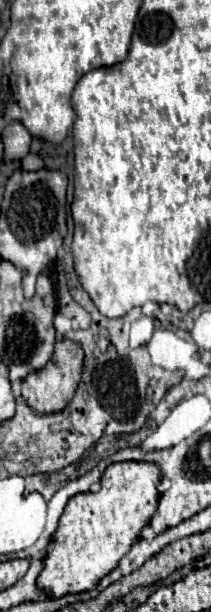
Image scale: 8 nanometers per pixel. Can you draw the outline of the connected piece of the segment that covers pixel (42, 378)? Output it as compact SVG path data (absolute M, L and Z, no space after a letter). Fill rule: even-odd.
M69 340L57 342L55 352L53 352L51 360L45 364L45 368L41 372L33 372L23 382L23 400L39 416L41 414L63 412L69 406L69 402L73 400L77 384L81 380L81 370L79 368L83 368L83 350L81 350L81 346L75 344L75 342L69 342Z

